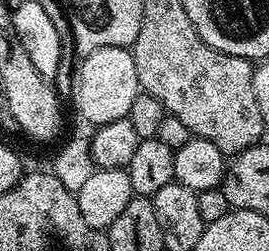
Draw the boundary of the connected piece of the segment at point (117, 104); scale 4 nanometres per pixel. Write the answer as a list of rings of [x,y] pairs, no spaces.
[[[102,47],[93,49],[93,53],[82,56],[76,62],[69,102],[85,122],[98,125],[126,119],[140,93],[137,65],[133,65],[130,50],[126,47]]]

